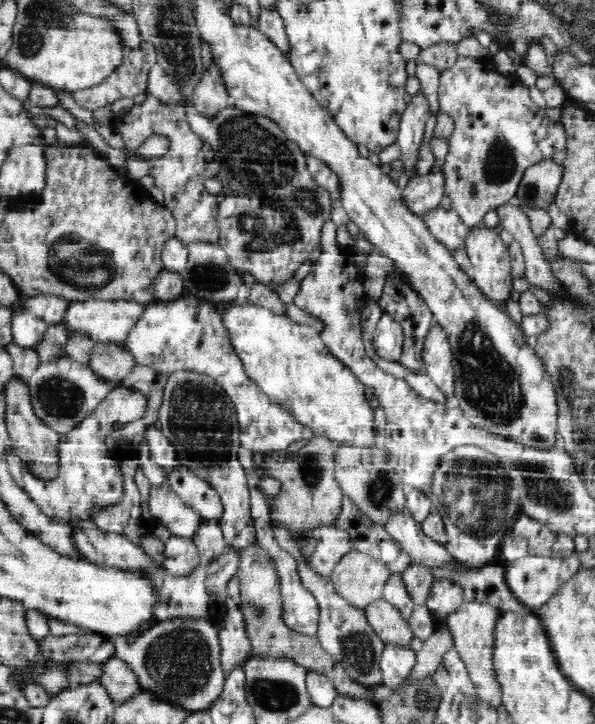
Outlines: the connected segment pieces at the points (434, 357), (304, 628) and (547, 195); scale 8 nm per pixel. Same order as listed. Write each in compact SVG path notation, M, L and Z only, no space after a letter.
M437 322L428 328L428 334L423 343L423 360L425 373L451 397L454 394L455 370L453 369L452 344L448 331Z
M260 522L262 526L258 528L258 545L264 549L270 558L275 562L275 569L279 576L281 595L284 599L285 621L286 624L302 635L314 636L317 634L317 628L320 622L320 607L316 597L305 588L299 575L299 563L295 556L288 552L275 537L272 527L268 526L268 522Z
M548 159L526 169L517 190L516 200L525 201L530 207L547 209L555 200L562 178L562 169L553 159Z

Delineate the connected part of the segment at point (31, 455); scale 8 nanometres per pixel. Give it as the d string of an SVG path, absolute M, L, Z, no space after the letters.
M12 379L5 388L7 398L7 427L14 455L28 465L27 469L36 479L49 483L57 481L61 475L61 456L59 455L60 435L48 428L35 415L31 405L28 385Z

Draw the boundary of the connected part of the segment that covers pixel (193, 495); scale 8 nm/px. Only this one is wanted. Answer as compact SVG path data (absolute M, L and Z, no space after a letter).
M184 465L168 475L168 479L172 489L200 515L201 520L221 520L224 507L218 492L209 482L198 478Z

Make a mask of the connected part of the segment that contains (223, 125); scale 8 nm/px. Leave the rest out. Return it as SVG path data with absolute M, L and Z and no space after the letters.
M188 101L186 105L187 111L187 123L199 137L207 138L213 144L214 153L211 158L220 163L222 168L221 176L227 176L228 178L228 189L224 200L220 202L219 216L218 216L218 227L220 227L219 242L217 243L227 255L229 263L232 265L233 270L243 279L246 276L253 278L255 284L266 286L272 291L276 291L282 284L290 282L296 276L300 264L304 264L307 259L310 258L314 248L321 245L322 236L324 236L324 226L328 222L332 222L332 212L334 212L334 206L332 206L332 195L331 192L320 186L310 174L306 166L306 154L303 153L292 140L288 139L286 133L271 119L263 117L257 114L249 113L247 110L238 108L224 109L219 114L219 118L216 121L208 121L208 118L202 117L198 112L196 105L192 104L192 101Z

